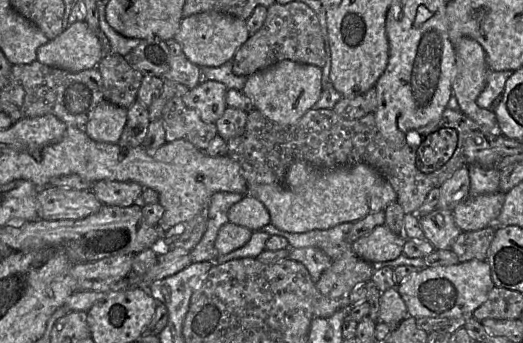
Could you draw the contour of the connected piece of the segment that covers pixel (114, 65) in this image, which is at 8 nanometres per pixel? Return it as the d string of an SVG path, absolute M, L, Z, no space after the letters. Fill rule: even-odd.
M119 54L105 55L97 67L102 79L104 99L128 109L136 100L143 74L133 69Z

